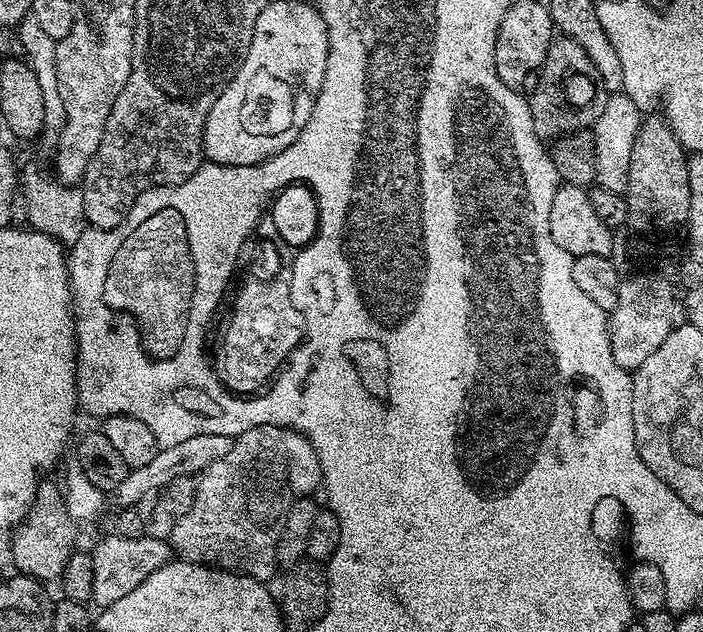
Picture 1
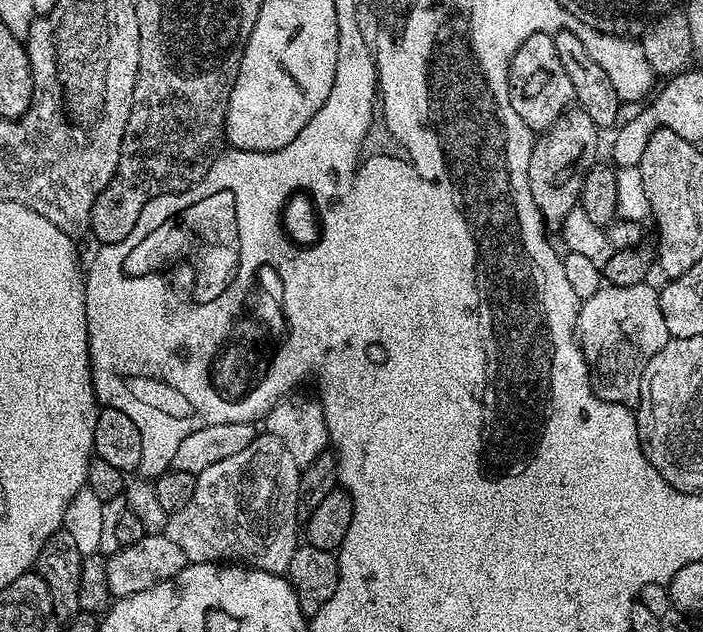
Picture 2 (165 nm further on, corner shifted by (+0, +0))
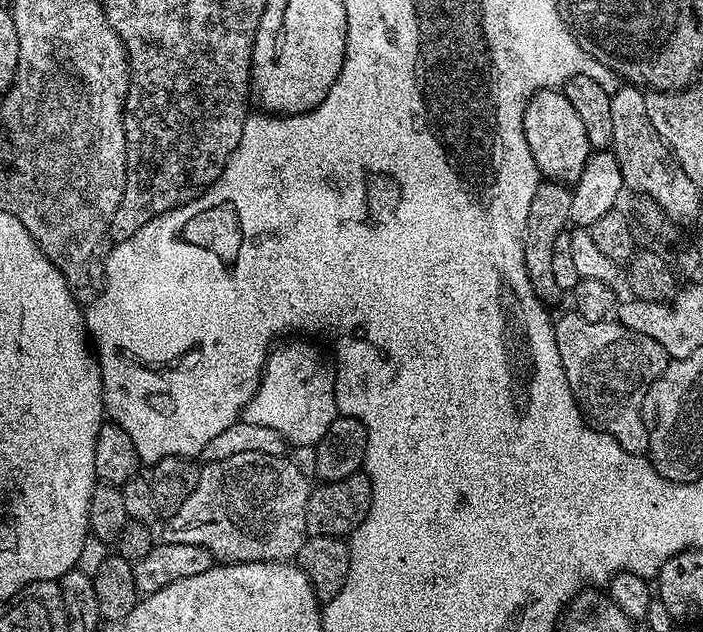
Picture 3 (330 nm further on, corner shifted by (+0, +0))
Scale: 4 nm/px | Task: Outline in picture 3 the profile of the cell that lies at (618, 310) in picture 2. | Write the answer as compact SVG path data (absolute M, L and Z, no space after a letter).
M568 310L561 320L555 321L556 341L558 342L558 358L562 358L562 368L568 379L570 390L574 394L576 404L584 413L585 420L594 428L610 434L628 452L644 454L648 451L648 431L644 425L644 399L658 377L669 366L668 352L654 338L646 338L646 334L638 334L615 319L587 320L575 310Z

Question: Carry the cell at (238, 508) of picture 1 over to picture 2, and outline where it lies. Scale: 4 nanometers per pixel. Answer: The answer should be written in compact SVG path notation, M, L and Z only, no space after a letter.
M257 434L254 442L250 442L250 446L246 446L246 450L241 450L238 454L218 462L214 466L202 470L196 477L196 485L194 486L194 498L190 498L190 502L186 506L182 506L182 510L171 513L168 517L168 524L164 528L163 535L170 538L170 542L175 542L181 548L182 554L186 554L189 561L193 564L215 564L217 562L227 562L232 566L247 566L249 568L257 568L263 572L275 572L277 574L287 573L290 566L290 558L294 558L294 550L298 547L298 524L296 528L296 520L300 516L300 491L298 490L298 482L300 481L301 465L296 463L296 457L290 454L290 450L286 446L282 446L282 442L278 442L278 438L267 434Z

